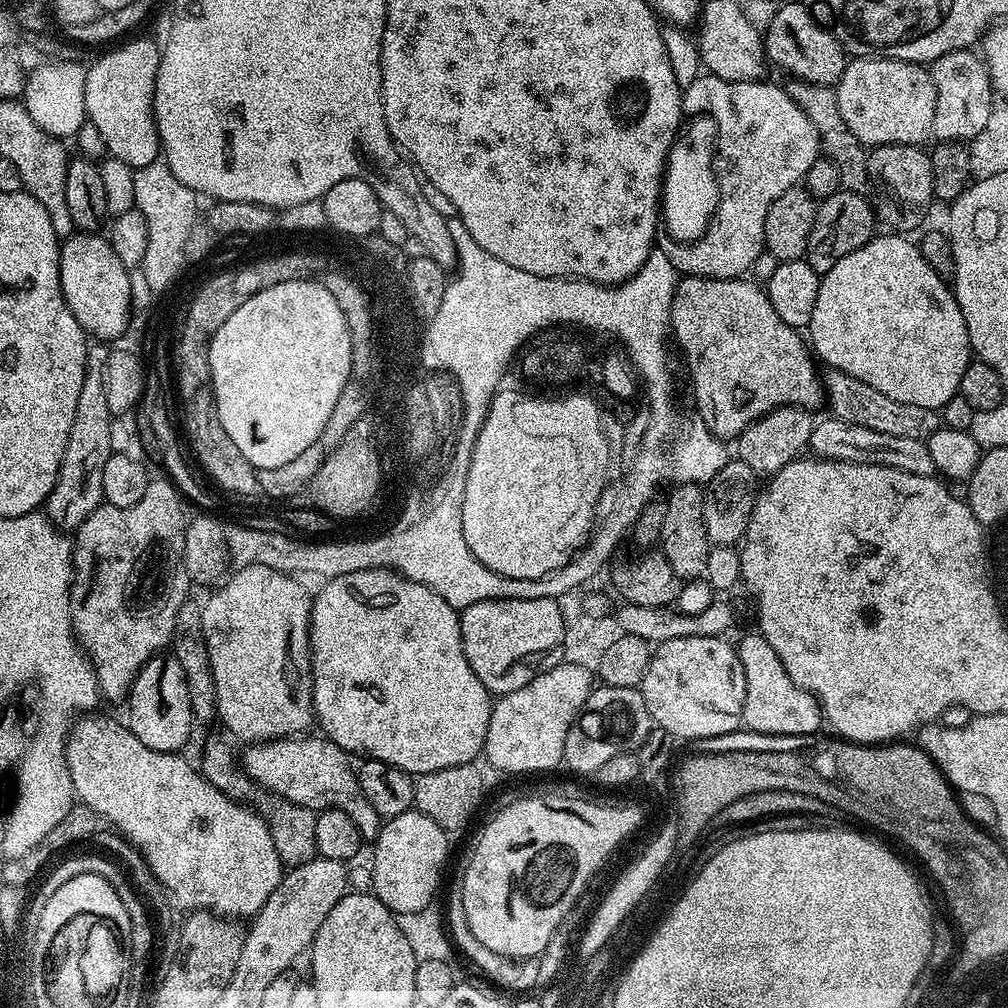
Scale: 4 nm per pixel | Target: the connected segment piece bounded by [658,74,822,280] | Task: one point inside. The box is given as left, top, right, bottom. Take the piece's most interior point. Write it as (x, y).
(765, 143)

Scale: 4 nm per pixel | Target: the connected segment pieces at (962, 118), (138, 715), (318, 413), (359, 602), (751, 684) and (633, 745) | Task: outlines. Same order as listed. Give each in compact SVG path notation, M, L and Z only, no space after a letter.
M959 48L953 52L942 54L942 58L933 60L930 65L934 90L936 91L936 101L934 102L934 126L932 136L937 141L959 140L961 142L971 142L976 135L985 129L986 122L994 103L994 89L989 77L988 65L979 55L975 56L975 51Z
M157 654L144 663L144 669L134 678L126 697L129 730L138 742L150 746L150 750L179 753L192 736L194 719L186 688L186 677L172 654Z
M313 279L278 282L278 286L270 286L269 289L246 298L246 302L242 302L242 306L238 306L238 310L234 310L234 314L230 314L226 322L222 322L218 334L212 336L208 347L208 357L212 375L212 394L216 398L216 417L222 422L222 430L230 434L230 442L234 442L238 450L242 450L242 458L249 460L253 469L256 470L284 466L286 462L293 461L298 454L313 445L314 440L322 434L323 427L329 421L330 414L333 413L335 403L338 402L343 388L350 383L352 374L351 334L346 318L343 317L343 312L338 308L338 302L335 301L330 290Z
M390 568L354 570L354 574L342 574L325 579L323 584L324 589L318 594L315 593L312 602L312 623L308 626L308 643L312 658L312 711L318 721L318 728L320 724L319 731L349 754L398 766L398 770L413 777L434 770L446 770L450 766L462 766L479 757L484 751L484 739L490 726L494 700L486 686L478 682L478 674L470 670L470 662L466 662L466 654L462 650L460 612L452 608L450 602L446 602L446 598L434 594L432 588L408 580Z
M752 630L749 636L744 636L740 640L740 644L735 645L736 653L738 654L738 662L742 662L742 674L746 674L746 702L744 703L744 719L743 727L749 732L760 732L763 736L810 736L821 731L822 728L822 713L820 704L816 701L815 696L811 696L806 690L802 690L802 686L798 686L794 682L794 678L790 678L790 674L786 674L786 666L782 666L782 658L778 658L778 654L774 654L774 646L770 646L770 642L766 642L766 638L761 636L759 631Z
M596 686L586 698L584 708L566 734L563 763L572 772L595 774L598 766L618 758L618 754L639 753L654 725L650 710L646 710L644 695L639 688Z

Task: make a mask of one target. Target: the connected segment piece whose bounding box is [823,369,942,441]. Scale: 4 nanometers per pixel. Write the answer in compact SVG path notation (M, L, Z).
M829 369L823 377L825 399L830 406L831 415L842 421L863 426L876 432L884 432L891 436L916 438L927 441L930 434L942 426L942 416L935 408L907 405L906 402L897 402L886 398L886 394L879 393L872 386L866 385L858 378L842 374L836 369Z

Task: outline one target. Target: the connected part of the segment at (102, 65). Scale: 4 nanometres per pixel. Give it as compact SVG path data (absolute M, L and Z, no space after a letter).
M146 38L134 40L98 59L86 70L86 112L90 124L96 128L101 140L108 148L107 153L132 169L148 166L159 159L160 136L153 118L153 86L156 85L161 49Z

